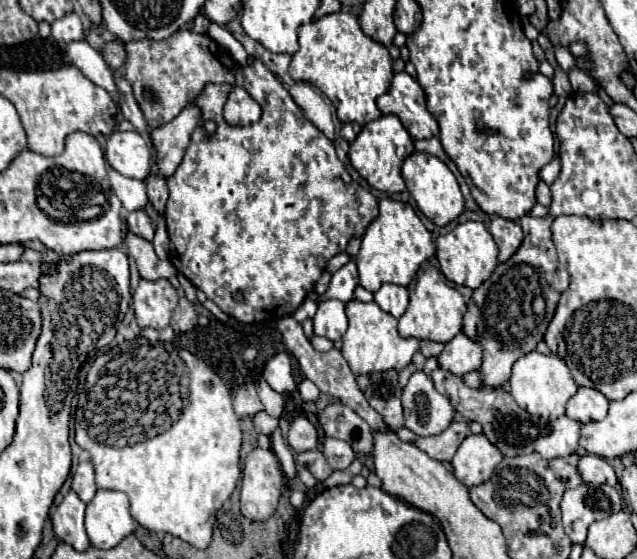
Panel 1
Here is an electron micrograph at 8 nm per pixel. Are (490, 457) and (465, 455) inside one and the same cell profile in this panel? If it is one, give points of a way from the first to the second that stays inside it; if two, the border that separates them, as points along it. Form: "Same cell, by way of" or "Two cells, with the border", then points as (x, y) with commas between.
Same cell, by way of (476, 450)

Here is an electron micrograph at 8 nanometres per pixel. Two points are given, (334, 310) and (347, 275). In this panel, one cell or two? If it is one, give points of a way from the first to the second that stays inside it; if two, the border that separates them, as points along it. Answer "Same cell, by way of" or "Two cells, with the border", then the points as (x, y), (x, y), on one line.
Two cells, with the border (319, 305), (322, 304), (324, 300), (331, 299), (338, 299), (345, 303)

